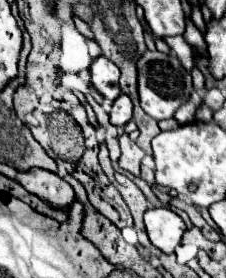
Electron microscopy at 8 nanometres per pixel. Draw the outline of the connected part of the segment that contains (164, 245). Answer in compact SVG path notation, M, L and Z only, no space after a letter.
M150 208L144 212L144 224L150 242L160 248L164 254L174 254L180 244L186 224L184 220L170 208Z

